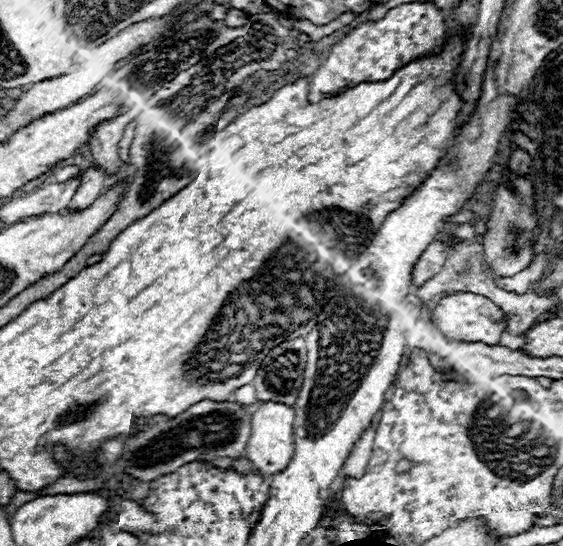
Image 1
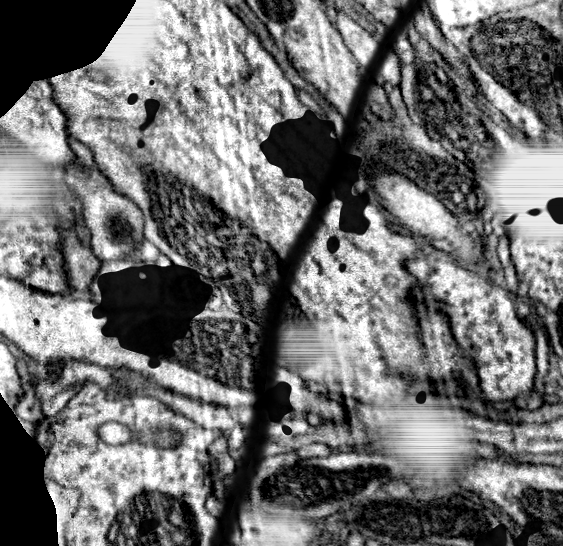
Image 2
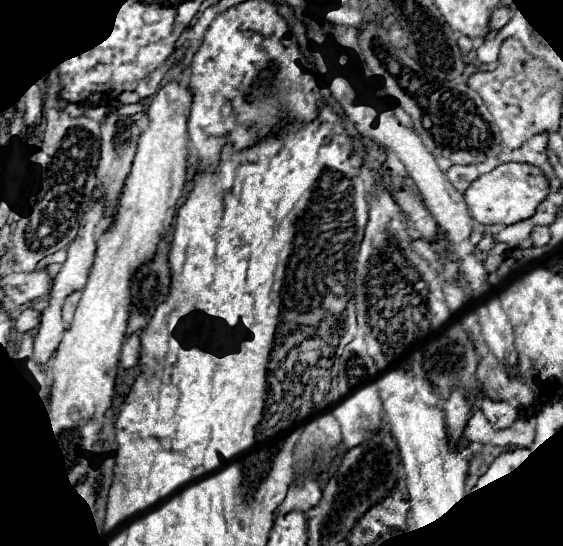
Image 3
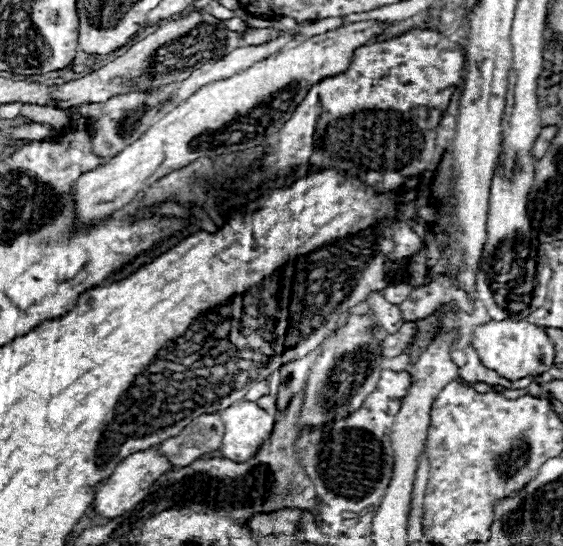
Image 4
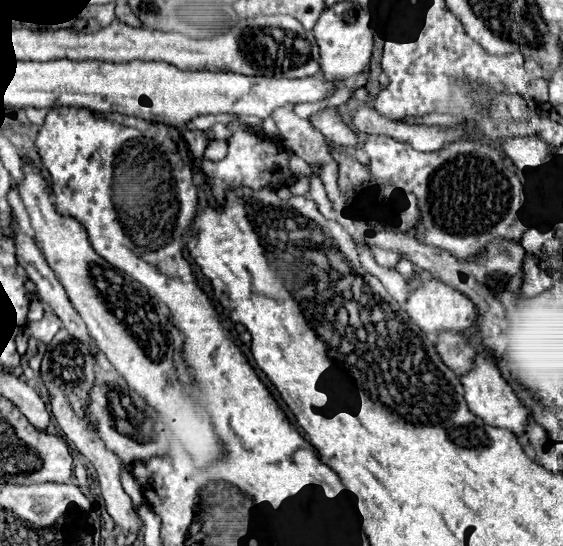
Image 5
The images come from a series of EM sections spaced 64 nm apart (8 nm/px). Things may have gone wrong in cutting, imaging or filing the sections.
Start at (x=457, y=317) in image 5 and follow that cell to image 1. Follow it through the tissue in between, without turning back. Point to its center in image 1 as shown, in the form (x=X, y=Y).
(x=271, y=444)

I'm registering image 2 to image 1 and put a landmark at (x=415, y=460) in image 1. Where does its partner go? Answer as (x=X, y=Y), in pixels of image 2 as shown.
(x=120, y=442)

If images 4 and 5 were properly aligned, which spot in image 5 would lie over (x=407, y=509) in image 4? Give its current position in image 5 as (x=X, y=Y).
(x=504, y=132)

